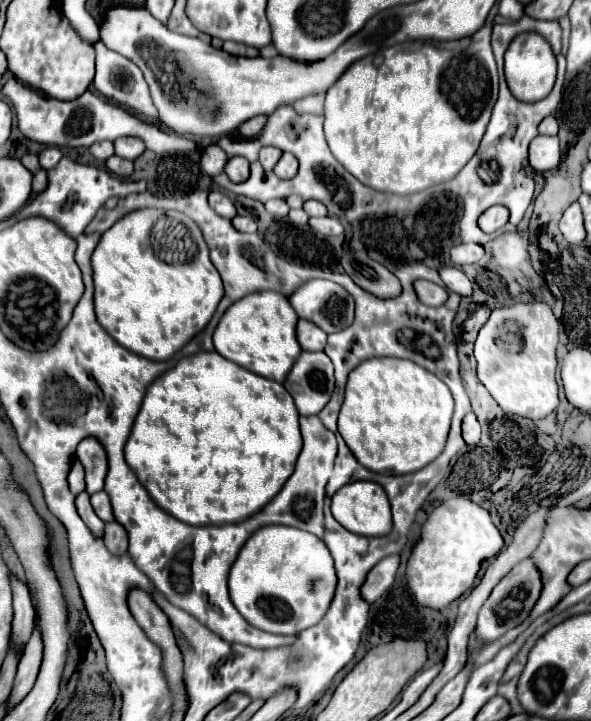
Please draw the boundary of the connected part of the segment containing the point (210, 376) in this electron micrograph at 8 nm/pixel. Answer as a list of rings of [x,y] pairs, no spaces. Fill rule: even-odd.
[[[202,351],[202,353],[194,353],[190,357],[184,357],[182,361],[178,361],[176,367],[172,367],[170,371],[160,375],[156,381],[152,381],[152,385],[148,387],[148,393],[144,397],[142,409],[134,421],[132,433],[124,445],[124,457],[126,457],[128,465],[132,467],[132,471],[136,473],[138,481],[144,485],[144,489],[148,489],[148,495],[152,497],[152,501],[156,501],[156,505],[160,509],[164,509],[166,513],[170,513],[172,517],[176,517],[178,521],[184,521],[188,525],[206,525],[206,523],[224,525],[224,523],[240,523],[240,521],[248,519],[250,515],[258,513],[282,489],[286,479],[292,475],[300,449],[302,449],[302,435],[300,435],[300,427],[298,427],[296,405],[294,405],[290,393],[286,393],[286,389],[280,383],[276,383],[272,379],[264,379],[264,377],[224,359],[216,351]]]

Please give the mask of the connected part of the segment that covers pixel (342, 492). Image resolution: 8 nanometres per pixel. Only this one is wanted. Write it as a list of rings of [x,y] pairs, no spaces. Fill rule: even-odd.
[[[354,481],[344,485],[332,497],[332,515],[344,527],[358,535],[388,535],[392,531],[392,515],[388,495],[378,483],[372,481]]]

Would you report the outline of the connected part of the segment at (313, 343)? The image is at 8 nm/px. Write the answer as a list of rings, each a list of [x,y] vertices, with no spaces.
[[[298,321],[298,343],[302,347],[302,351],[322,351],[326,345],[326,333],[316,329],[316,325],[312,325],[312,321]]]

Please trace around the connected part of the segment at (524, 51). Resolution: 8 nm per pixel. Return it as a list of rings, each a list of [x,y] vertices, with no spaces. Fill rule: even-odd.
[[[522,33],[522,35],[514,37],[504,59],[506,59],[506,65],[504,65],[506,83],[516,99],[532,103],[532,101],[544,99],[552,91],[552,85],[556,79],[556,57],[554,57],[548,41],[542,35]]]

